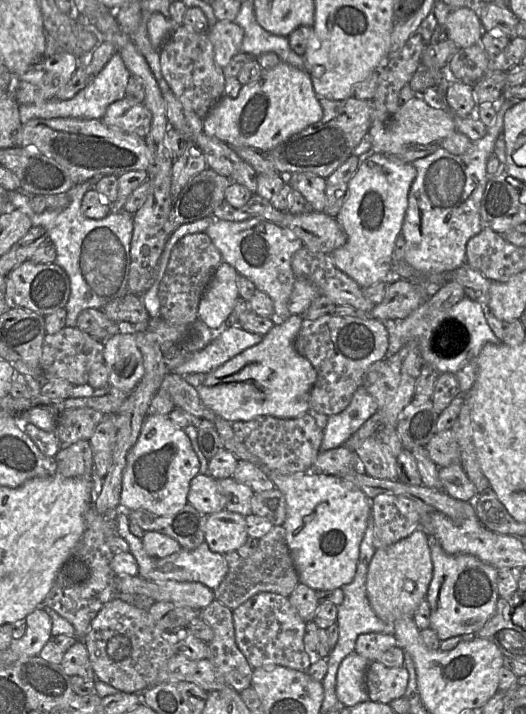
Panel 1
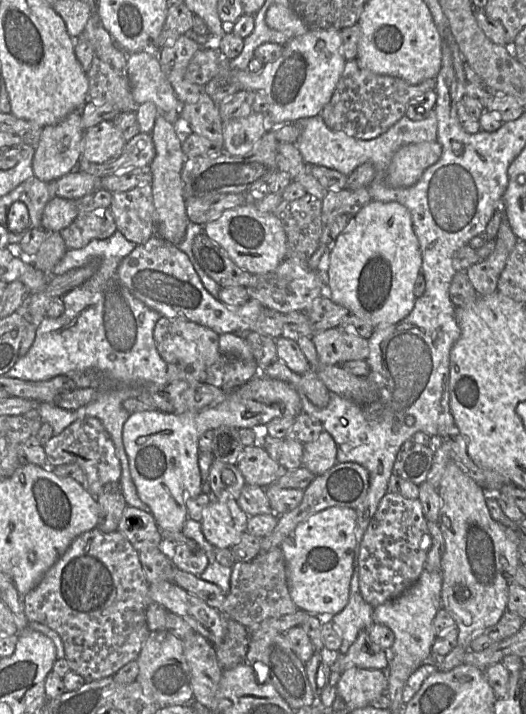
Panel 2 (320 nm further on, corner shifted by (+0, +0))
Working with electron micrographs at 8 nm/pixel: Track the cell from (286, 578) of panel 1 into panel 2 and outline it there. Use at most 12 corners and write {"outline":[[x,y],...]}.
{"outline":[[280,547],[234,563],[225,616],[249,628],[293,614]]}

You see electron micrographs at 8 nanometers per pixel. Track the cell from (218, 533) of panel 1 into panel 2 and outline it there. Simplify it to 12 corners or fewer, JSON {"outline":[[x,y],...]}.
{"outline":[[212,499],[201,531],[214,548],[240,542],[248,519],[235,499]]}

